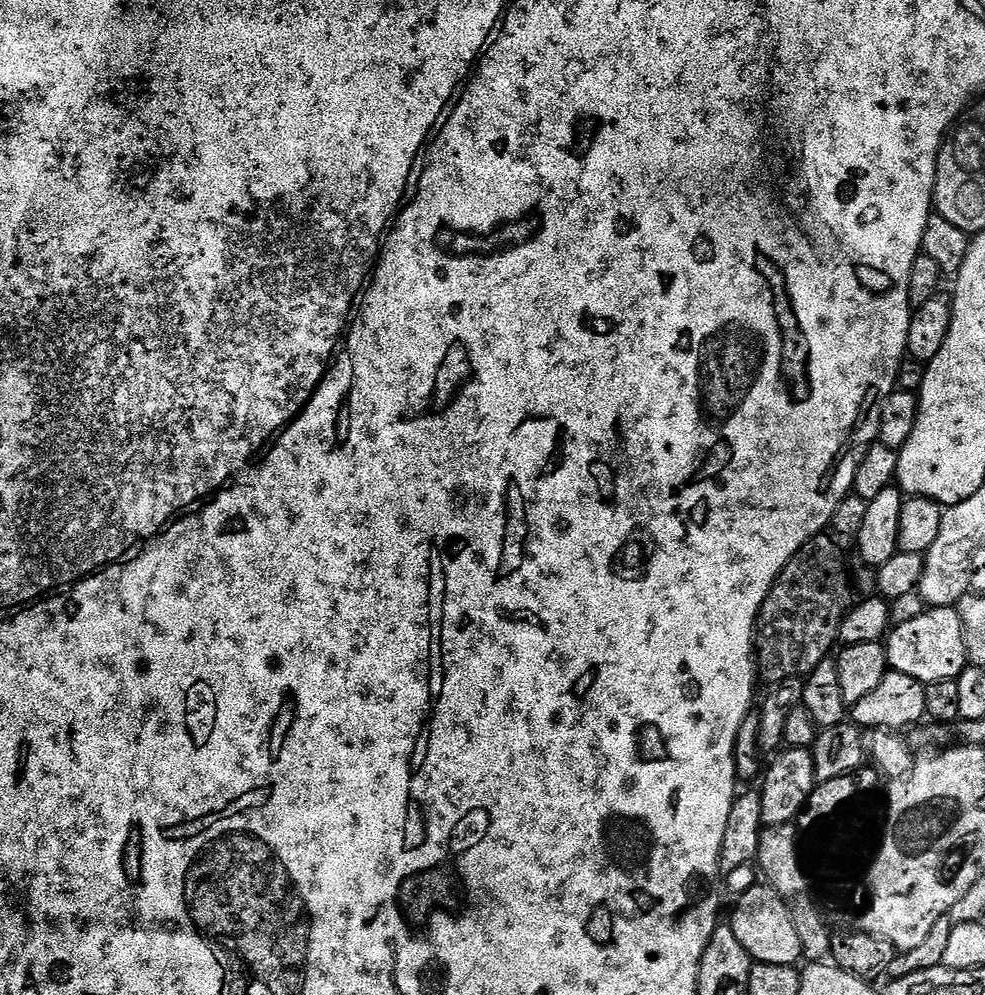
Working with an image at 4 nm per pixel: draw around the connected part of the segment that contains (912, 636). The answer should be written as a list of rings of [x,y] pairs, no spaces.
[[[929,607],[911,622],[895,625],[886,637],[888,667],[891,671],[910,674],[924,685],[937,684],[943,680],[956,680],[962,670],[969,667],[964,623],[955,607]]]

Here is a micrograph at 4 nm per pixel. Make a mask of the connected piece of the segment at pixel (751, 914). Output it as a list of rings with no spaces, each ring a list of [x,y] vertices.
[[[770,886],[764,888],[752,888],[740,896],[736,909],[732,912],[730,923],[737,936],[738,942],[746,946],[746,950],[752,955],[753,961],[758,964],[795,964],[799,965],[802,960],[802,942],[798,939],[798,930],[794,930],[794,918],[790,910],[784,905],[784,899]]]

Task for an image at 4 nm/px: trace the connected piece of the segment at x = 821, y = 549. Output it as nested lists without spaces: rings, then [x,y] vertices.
[[[821,534],[806,541],[796,557],[778,574],[768,597],[764,599],[760,616],[756,620],[756,663],[759,675],[763,679],[765,676],[770,682],[769,685],[779,686],[784,680],[795,676],[808,677],[822,661],[833,655],[837,647],[844,616],[854,603],[854,584],[850,576],[848,580],[848,564],[844,561],[844,552],[835,542],[837,543],[828,534]]]

